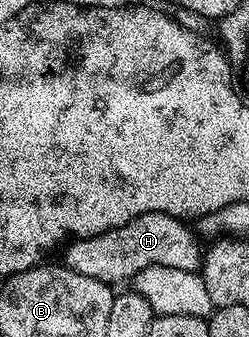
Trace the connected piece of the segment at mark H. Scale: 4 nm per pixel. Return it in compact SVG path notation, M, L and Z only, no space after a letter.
M147 212L143 216L135 216L119 228L105 230L90 238L72 239L64 247L66 250L63 262L75 272L83 272L83 276L91 276L110 284L128 283L148 266L196 271L203 261L203 246L197 243L198 235L193 235L185 226L188 225L182 219L170 214Z

